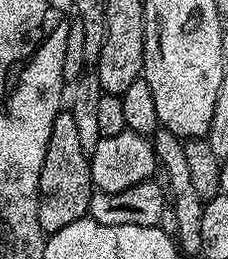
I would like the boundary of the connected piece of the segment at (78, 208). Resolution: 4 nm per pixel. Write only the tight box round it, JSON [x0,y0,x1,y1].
[38,109,94,235]

